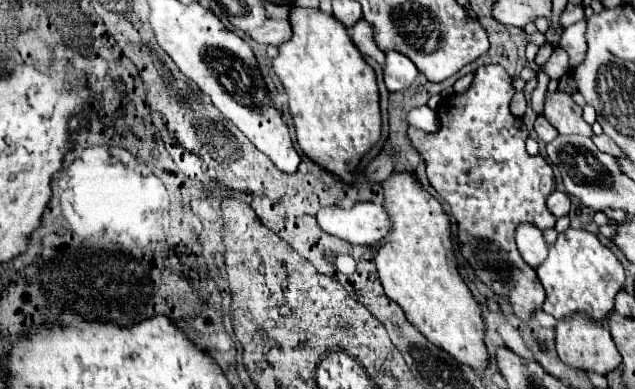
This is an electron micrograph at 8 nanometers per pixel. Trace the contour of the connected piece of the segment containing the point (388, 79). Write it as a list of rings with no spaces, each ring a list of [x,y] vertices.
[[[389,51],[385,63],[385,85],[389,91],[405,91],[413,85],[415,77],[419,75],[413,61],[397,51]]]

